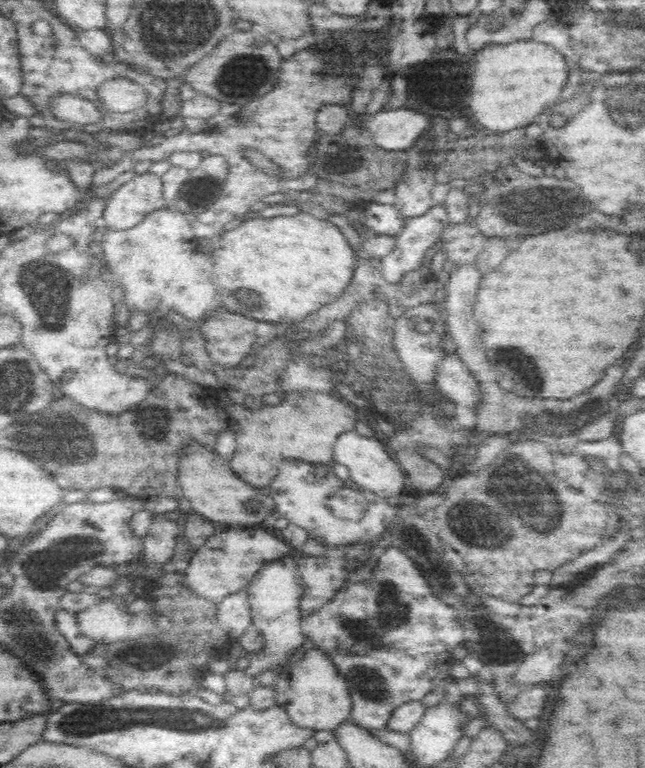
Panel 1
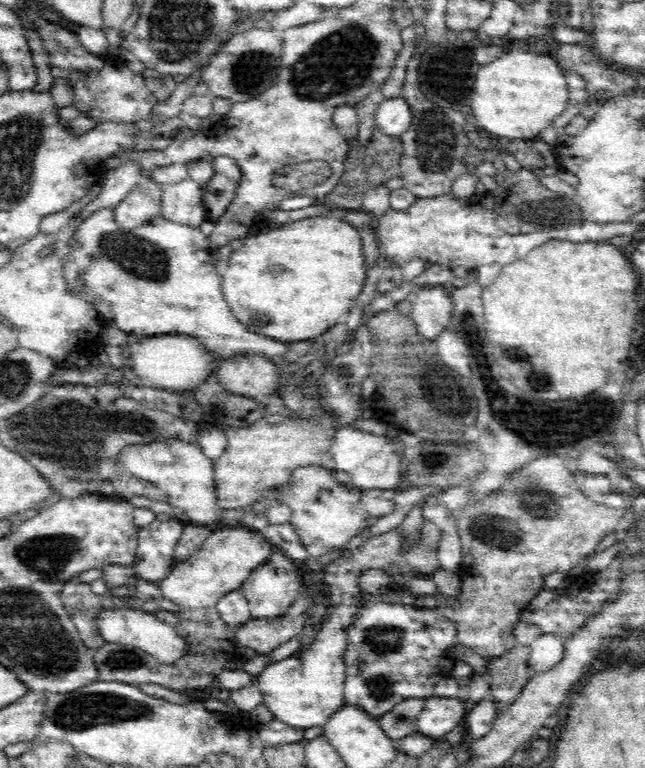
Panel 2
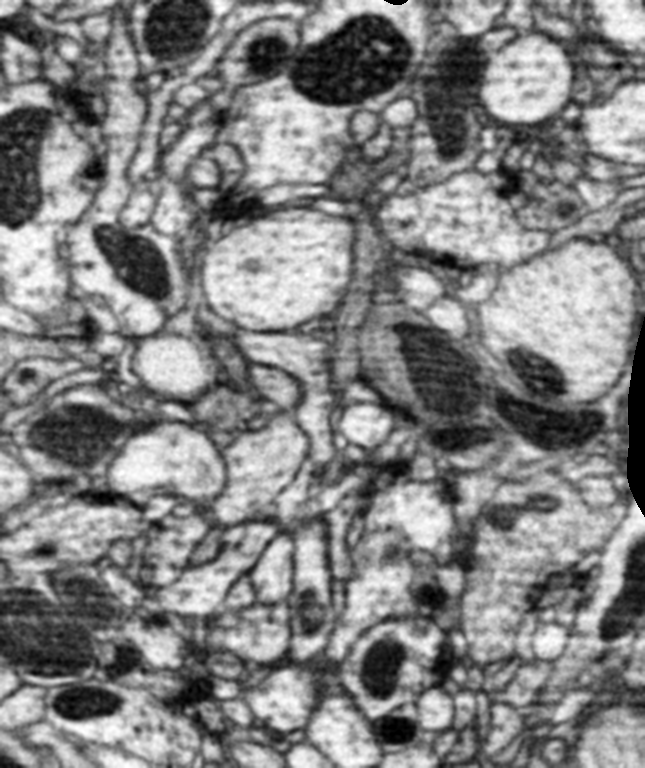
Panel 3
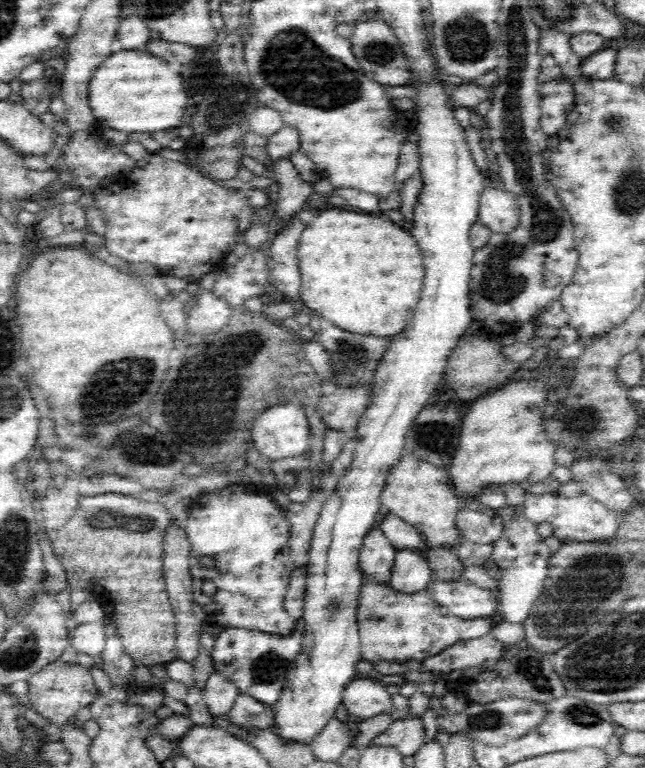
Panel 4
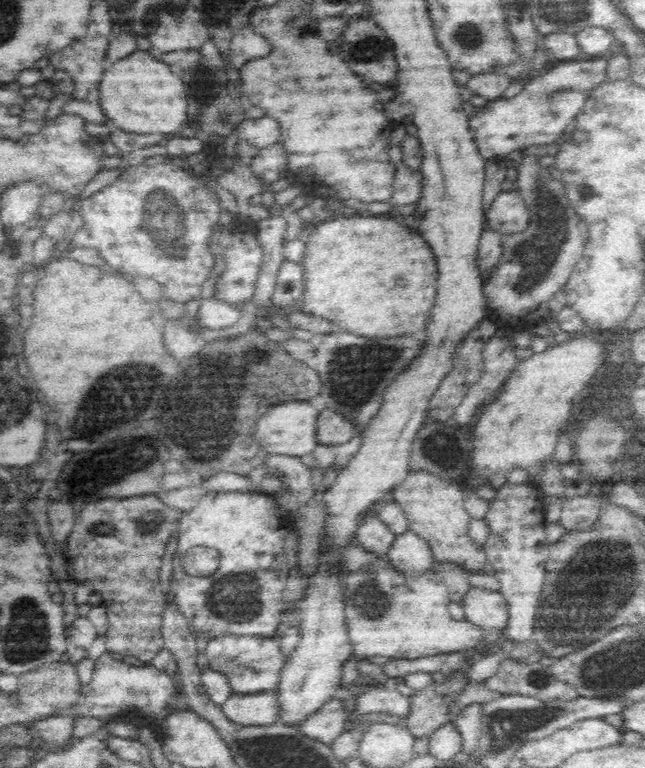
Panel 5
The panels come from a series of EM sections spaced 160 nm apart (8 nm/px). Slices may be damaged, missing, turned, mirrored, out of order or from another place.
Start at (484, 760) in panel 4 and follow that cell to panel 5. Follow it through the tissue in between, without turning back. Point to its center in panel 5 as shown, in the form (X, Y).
(595, 734)

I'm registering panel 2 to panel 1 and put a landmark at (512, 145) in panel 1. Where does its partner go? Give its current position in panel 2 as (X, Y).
(516, 147)

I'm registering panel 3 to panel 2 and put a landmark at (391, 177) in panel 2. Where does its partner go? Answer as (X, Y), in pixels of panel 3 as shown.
(398, 170)

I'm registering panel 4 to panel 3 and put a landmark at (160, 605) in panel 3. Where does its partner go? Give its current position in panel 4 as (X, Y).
(489, 606)

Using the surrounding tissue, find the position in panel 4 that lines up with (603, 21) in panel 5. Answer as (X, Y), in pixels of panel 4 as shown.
(600, 28)

